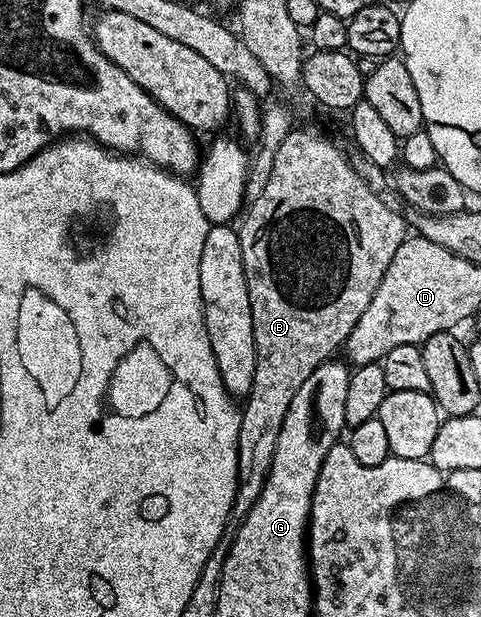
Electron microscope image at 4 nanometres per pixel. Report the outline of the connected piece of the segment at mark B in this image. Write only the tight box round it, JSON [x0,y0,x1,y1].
[231,128,409,519]

